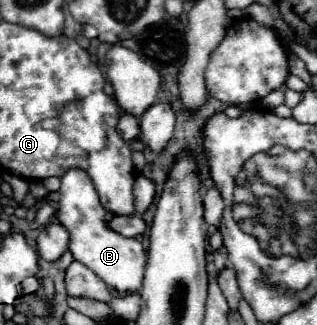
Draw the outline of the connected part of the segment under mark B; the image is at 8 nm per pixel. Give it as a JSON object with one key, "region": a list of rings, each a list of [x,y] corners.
{"region":[[[70,169],[60,179],[60,207],[58,219],[70,231],[72,245],[70,253],[76,261],[90,267],[104,283],[118,293],[136,293],[142,287],[142,275],[146,267],[146,251],[138,239],[126,239],[106,227],[106,211],[100,205],[98,193],[92,185],[92,179],[82,169]]]}

